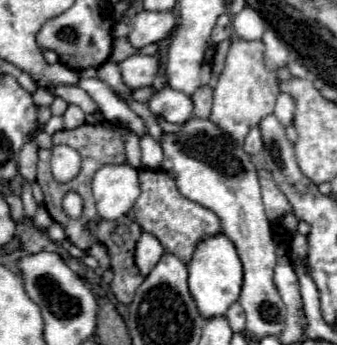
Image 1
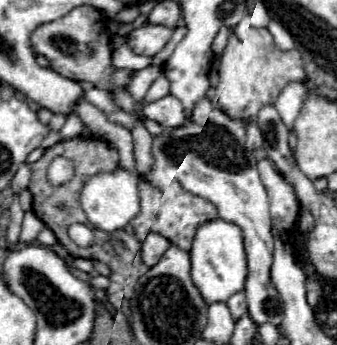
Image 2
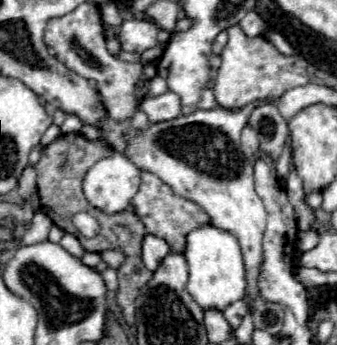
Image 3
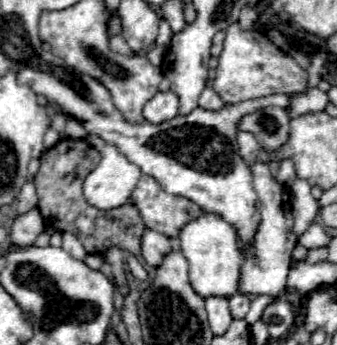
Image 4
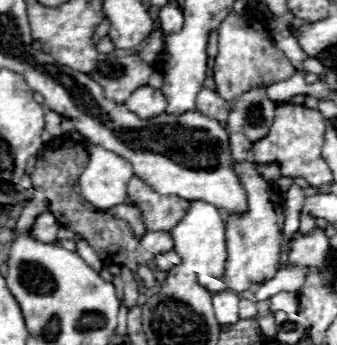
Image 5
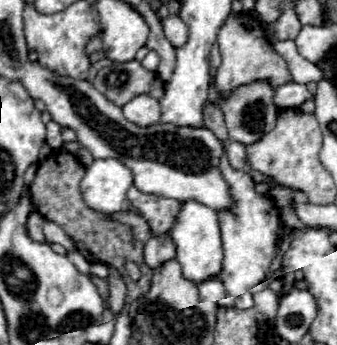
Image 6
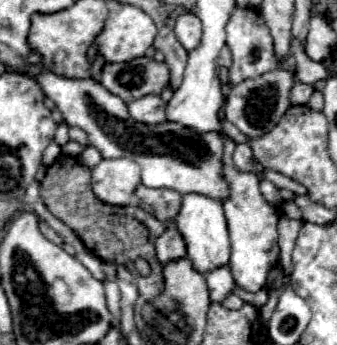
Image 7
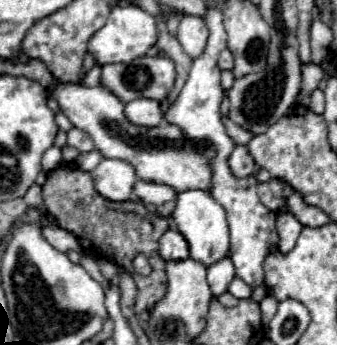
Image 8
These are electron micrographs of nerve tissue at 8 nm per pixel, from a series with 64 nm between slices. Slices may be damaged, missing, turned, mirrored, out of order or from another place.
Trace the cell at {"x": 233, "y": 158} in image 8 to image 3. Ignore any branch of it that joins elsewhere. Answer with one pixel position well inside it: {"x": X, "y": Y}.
{"x": 249, "y": 145}

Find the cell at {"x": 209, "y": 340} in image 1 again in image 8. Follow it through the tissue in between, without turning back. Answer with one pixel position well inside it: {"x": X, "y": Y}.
{"x": 220, "y": 275}

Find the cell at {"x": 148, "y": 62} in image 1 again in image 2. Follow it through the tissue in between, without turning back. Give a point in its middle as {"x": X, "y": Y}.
{"x": 142, "y": 80}

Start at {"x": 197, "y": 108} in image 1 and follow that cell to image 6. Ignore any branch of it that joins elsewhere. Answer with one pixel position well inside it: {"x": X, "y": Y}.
{"x": 214, "y": 118}

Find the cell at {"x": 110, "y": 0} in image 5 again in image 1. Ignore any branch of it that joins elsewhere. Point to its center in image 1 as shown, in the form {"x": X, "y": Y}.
{"x": 147, "y": 27}

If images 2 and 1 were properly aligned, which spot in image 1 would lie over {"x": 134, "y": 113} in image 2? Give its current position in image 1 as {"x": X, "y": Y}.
{"x": 136, "y": 111}

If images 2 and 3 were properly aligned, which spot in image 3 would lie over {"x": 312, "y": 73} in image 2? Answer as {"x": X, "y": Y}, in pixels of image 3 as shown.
{"x": 312, "y": 78}

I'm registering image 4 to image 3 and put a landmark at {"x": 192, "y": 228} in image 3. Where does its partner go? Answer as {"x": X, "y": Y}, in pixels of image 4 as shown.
{"x": 188, "y": 224}

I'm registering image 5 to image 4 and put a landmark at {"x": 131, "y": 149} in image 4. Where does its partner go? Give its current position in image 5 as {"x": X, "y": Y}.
{"x": 118, "y": 143}

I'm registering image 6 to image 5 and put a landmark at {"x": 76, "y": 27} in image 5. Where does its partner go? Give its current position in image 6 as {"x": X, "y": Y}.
{"x": 76, "y": 35}

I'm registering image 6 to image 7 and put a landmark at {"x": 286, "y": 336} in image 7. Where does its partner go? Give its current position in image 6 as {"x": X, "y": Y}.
{"x": 294, "y": 333}

